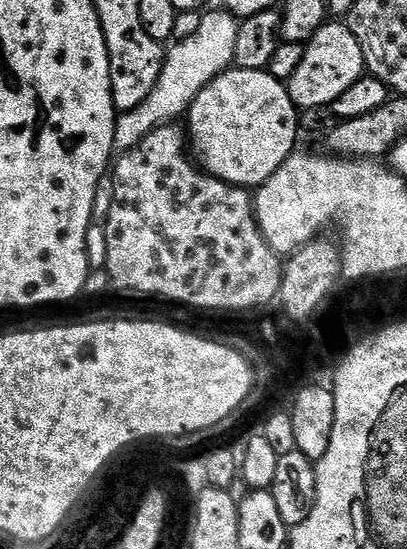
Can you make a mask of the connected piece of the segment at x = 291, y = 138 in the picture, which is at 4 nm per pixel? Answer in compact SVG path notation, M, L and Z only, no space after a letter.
M236 67L222 72L214 82L206 85L206 89L202 89L202 93L198 93L198 97L194 97L192 108L186 116L186 135L195 162L207 174L236 187L255 189L261 187L297 150L299 117L298 108L294 101L290 101L290 93L281 80L273 77L267 69L251 71Z

